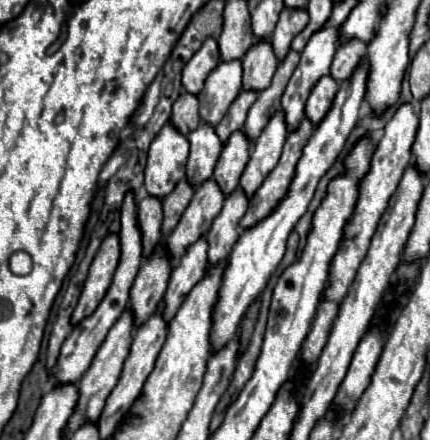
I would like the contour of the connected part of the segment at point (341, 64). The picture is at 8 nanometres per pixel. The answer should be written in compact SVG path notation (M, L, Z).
M351 40L347 44L341 44L333 56L333 64L331 64L331 76L337 82L349 80L355 72L355 68L361 64L363 56L367 52L367 46L361 40Z

